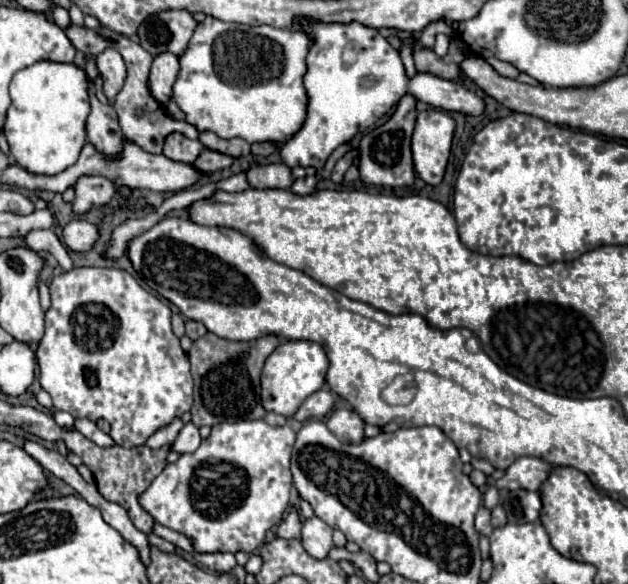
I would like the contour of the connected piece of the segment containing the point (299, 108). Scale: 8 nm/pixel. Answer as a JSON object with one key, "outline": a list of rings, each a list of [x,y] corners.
{"outline":[[[207,16],[189,40],[185,54],[179,58],[181,70],[173,84],[173,100],[185,112],[185,122],[199,132],[211,130],[219,138],[243,138],[245,142],[277,142],[281,144],[293,136],[303,120],[307,108],[307,94],[303,88],[305,56],[309,50],[309,36],[301,30],[273,28],[273,26],[245,26],[231,24]]]}

